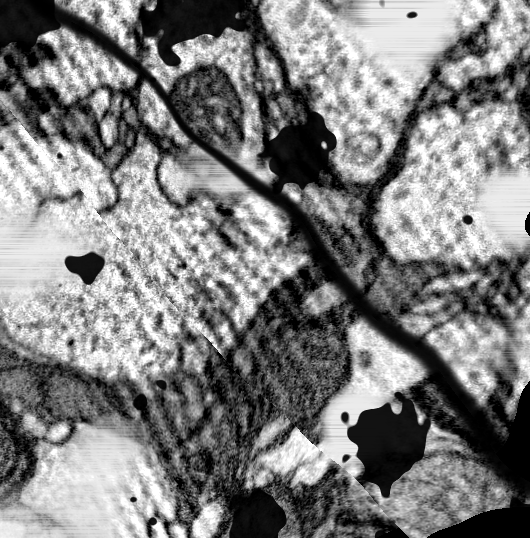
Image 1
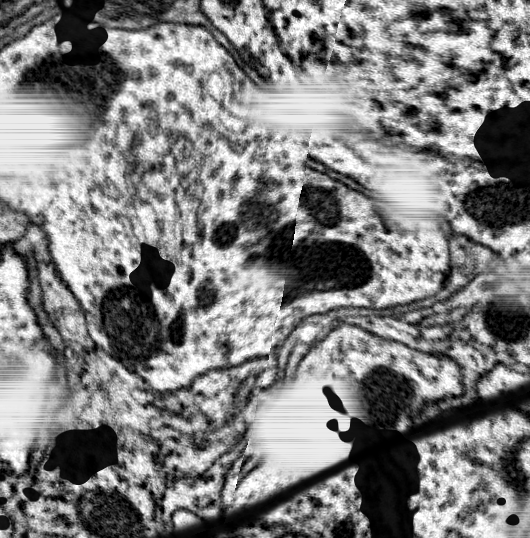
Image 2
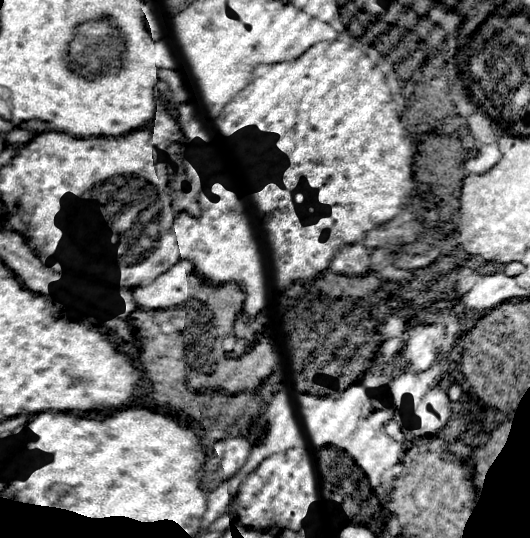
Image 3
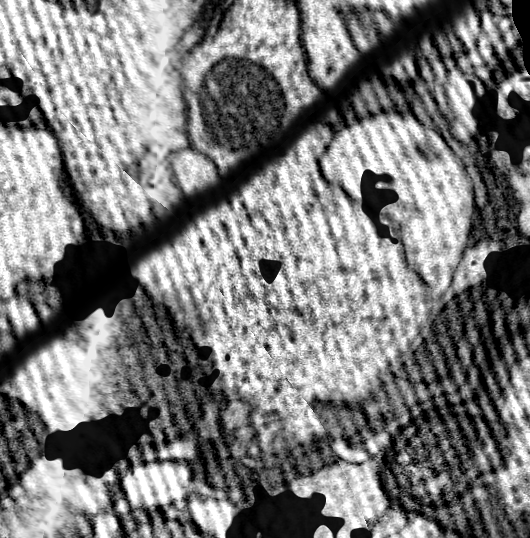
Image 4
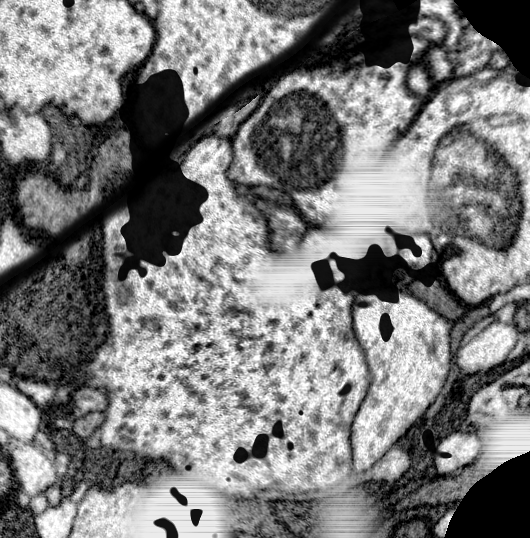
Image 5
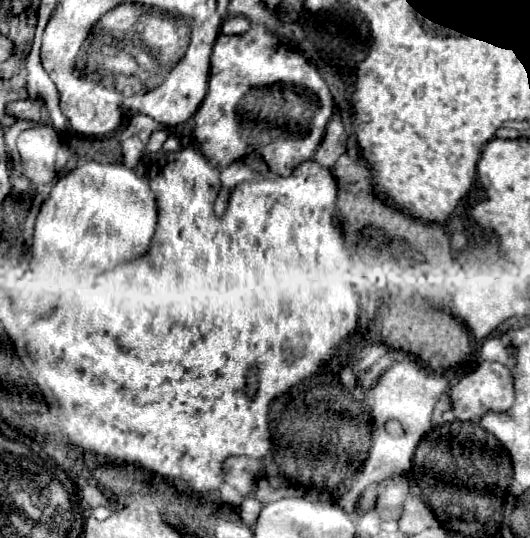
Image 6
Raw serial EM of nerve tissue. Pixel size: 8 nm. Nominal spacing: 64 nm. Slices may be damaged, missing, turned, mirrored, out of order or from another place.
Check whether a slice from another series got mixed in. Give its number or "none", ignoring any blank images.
2

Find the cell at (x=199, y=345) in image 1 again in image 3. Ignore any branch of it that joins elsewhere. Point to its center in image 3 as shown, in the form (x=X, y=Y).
(x=352, y=260)

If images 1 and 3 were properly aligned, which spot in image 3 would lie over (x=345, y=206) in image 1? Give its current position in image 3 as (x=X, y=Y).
(x=158, y=378)

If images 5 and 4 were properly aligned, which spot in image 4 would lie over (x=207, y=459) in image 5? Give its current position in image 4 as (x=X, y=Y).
(x=344, y=385)

